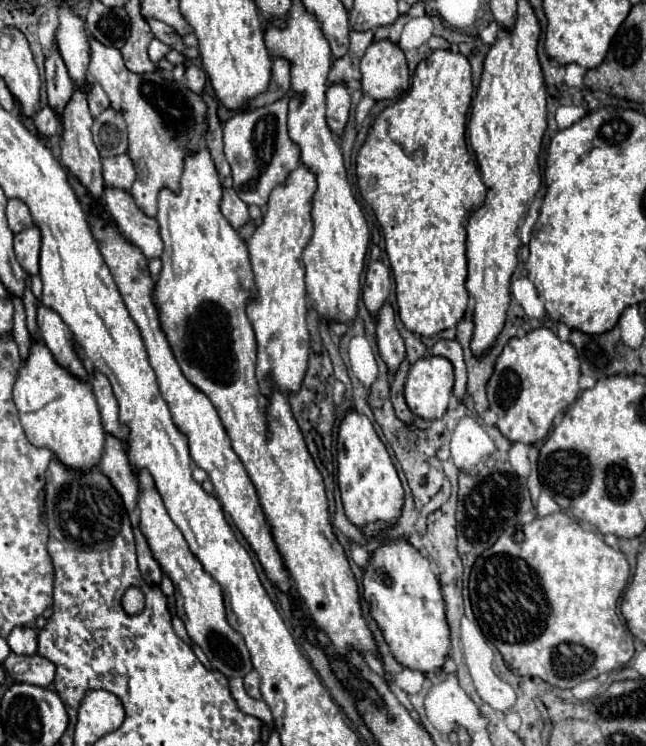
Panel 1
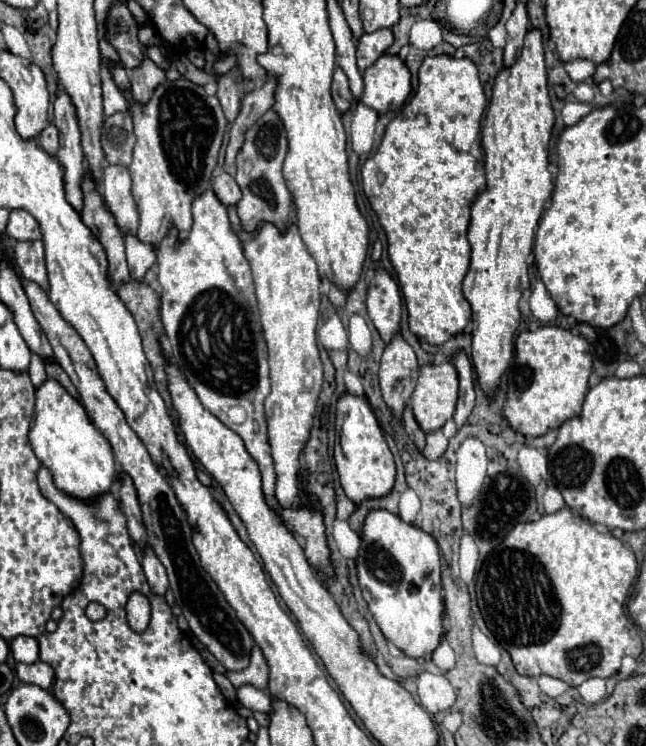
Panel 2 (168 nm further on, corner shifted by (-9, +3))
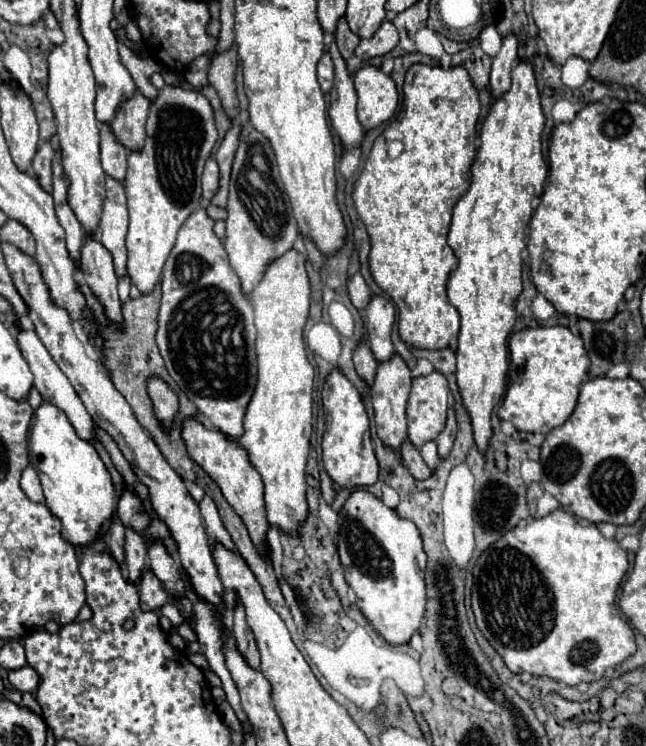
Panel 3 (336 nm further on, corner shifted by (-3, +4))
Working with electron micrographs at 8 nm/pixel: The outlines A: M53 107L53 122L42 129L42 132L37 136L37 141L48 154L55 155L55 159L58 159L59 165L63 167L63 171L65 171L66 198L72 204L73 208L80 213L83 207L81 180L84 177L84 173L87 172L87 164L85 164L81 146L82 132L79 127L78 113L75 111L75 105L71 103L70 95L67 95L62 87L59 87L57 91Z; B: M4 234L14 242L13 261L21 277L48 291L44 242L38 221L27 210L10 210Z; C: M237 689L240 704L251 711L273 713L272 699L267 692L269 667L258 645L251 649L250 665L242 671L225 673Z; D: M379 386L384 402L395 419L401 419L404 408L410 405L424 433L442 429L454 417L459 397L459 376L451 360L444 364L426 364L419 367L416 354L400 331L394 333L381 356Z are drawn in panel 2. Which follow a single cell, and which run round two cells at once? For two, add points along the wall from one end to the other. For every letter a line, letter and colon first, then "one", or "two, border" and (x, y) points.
A: two, border (52, 122), (58, 132), (58, 148), (55, 155)
B: two, border (42, 239), (24, 239), (14, 242)
C: two, border (237, 689), (242, 685), (248, 684), (266, 691)
D: two, border (419, 367), (415, 385), (409, 395), (408, 404)

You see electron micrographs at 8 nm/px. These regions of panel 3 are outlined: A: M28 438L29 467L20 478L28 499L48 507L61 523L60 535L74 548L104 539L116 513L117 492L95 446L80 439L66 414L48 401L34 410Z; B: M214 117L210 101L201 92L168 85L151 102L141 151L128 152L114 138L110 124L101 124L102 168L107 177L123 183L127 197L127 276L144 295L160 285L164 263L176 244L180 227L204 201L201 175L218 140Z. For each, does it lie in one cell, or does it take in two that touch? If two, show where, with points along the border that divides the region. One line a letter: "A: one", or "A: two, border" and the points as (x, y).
A: two, border (29, 466), (36, 471), (45, 503)
B: two, border (129, 152), (126, 167), (123, 182)

